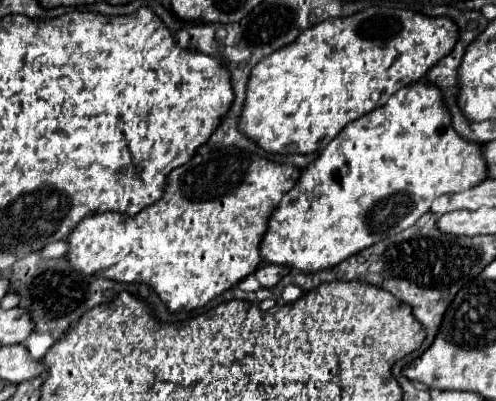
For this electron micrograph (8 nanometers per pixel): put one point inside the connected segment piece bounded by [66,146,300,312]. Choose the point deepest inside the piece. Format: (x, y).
(201, 238)

